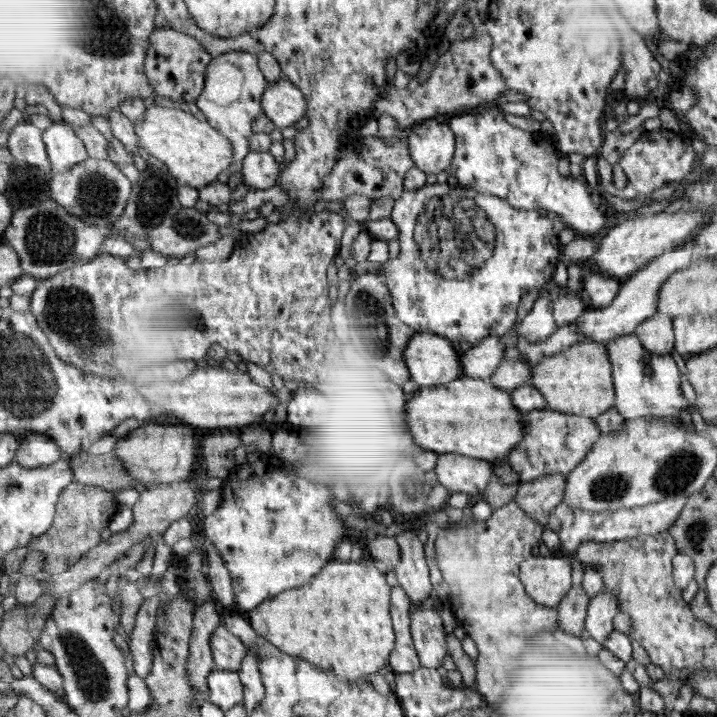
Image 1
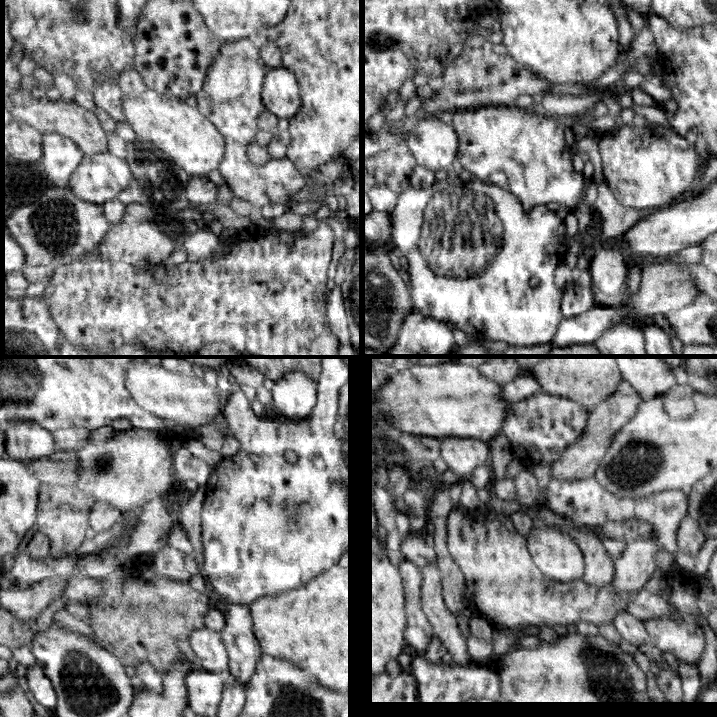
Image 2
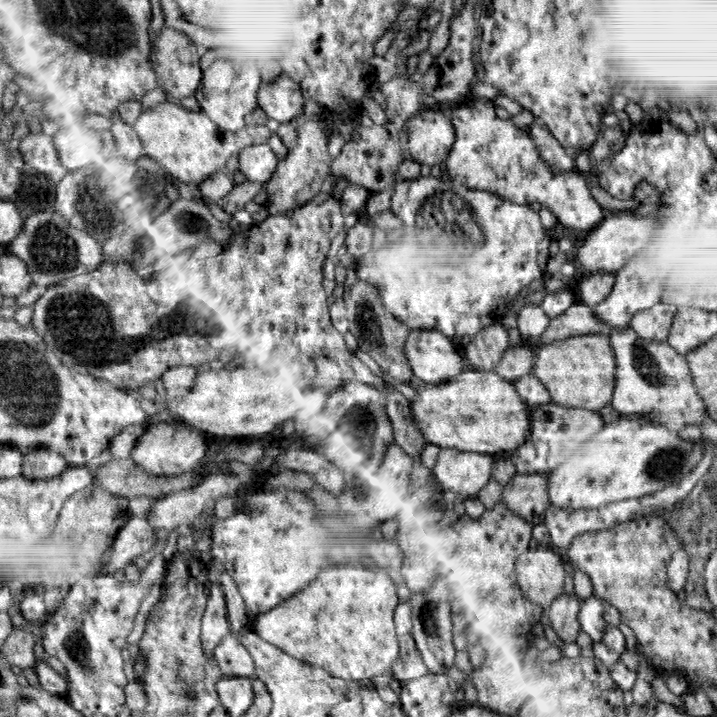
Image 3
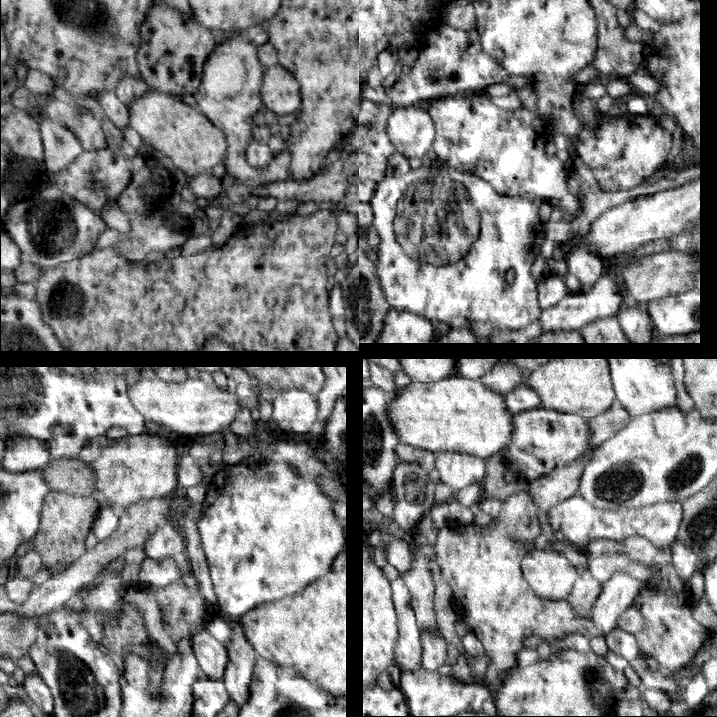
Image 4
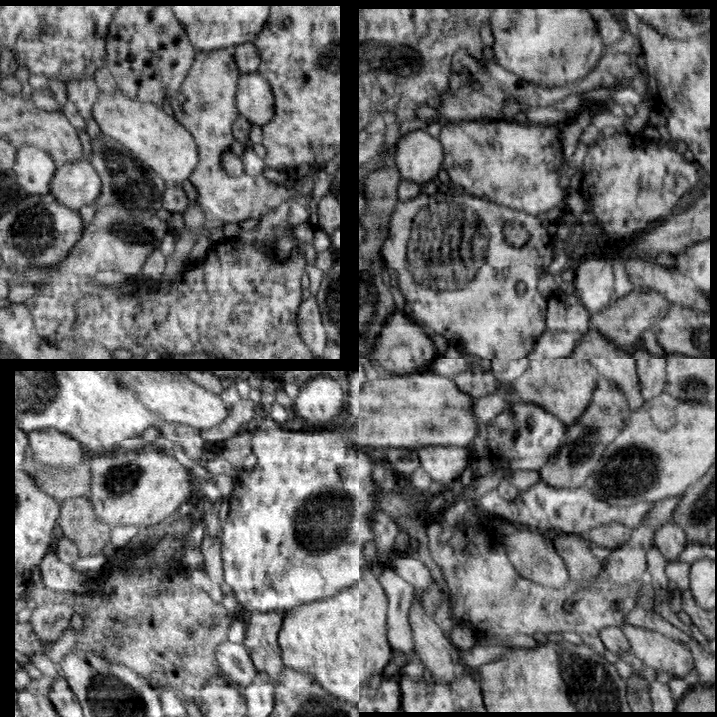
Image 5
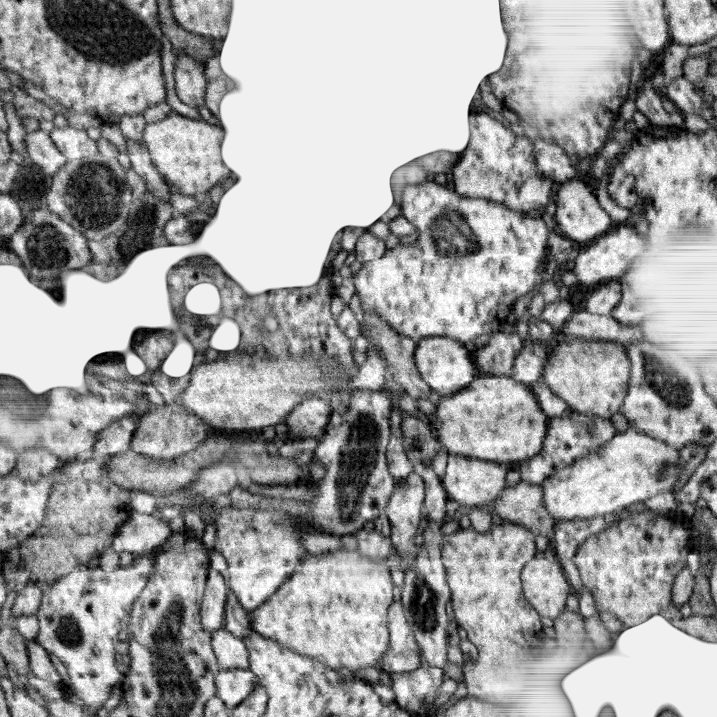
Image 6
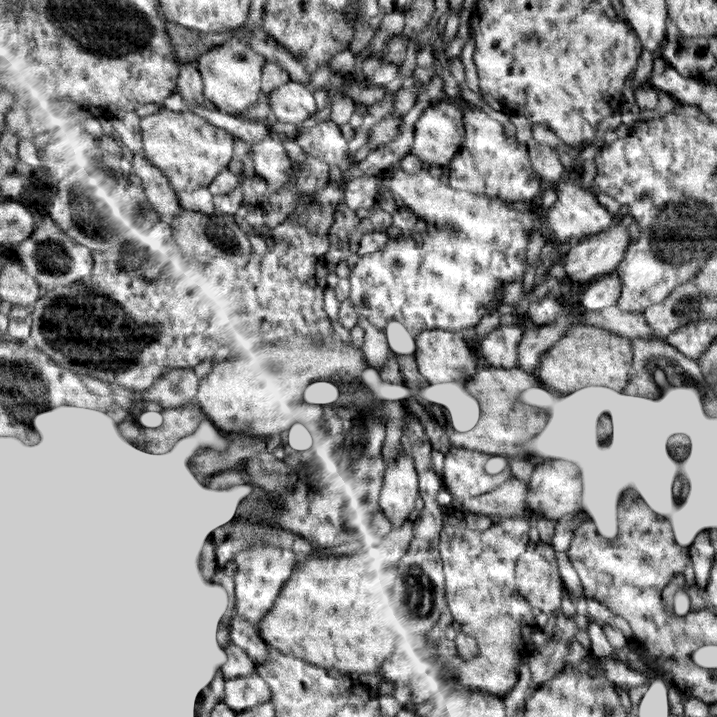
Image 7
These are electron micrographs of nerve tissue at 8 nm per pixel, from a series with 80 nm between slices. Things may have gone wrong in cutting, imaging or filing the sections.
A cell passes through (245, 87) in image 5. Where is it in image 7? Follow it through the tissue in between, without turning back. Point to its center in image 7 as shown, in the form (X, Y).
(294, 104)

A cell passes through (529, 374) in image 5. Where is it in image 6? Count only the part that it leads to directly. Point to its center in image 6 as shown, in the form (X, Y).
(592, 377)

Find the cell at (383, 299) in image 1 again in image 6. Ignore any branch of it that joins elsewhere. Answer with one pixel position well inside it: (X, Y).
(400, 352)

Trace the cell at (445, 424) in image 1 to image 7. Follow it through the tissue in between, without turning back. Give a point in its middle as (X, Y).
(505, 413)

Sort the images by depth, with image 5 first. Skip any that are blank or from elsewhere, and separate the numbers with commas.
5, 2, 4, 1, 3, 6, 7

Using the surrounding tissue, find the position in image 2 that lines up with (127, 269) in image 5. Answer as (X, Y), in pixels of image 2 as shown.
(150, 259)

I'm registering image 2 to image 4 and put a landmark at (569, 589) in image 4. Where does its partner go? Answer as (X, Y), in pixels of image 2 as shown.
(578, 574)

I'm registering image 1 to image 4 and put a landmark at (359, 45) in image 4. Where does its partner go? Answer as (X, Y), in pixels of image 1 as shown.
(377, 61)

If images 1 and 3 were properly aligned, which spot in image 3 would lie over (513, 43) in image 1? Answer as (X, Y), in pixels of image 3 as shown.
(507, 36)

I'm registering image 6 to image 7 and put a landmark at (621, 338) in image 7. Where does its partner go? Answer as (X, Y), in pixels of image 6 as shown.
(626, 345)

